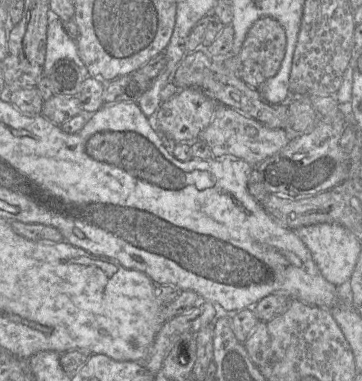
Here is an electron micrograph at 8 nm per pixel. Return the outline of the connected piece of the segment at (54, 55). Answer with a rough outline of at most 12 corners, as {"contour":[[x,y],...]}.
{"contour":[[60,18],[48,21],[43,75],[70,59],[90,75]]}

